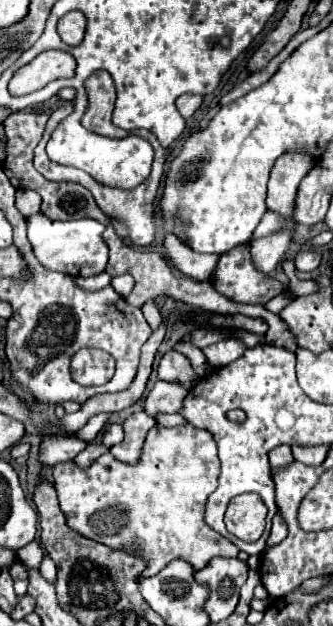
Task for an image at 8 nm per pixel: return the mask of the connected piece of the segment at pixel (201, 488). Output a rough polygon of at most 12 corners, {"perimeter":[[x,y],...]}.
{"perimeter":[[147,435],[111,453],[53,467],[67,525],[135,553],[151,577],[239,549],[205,521],[213,435]]}

